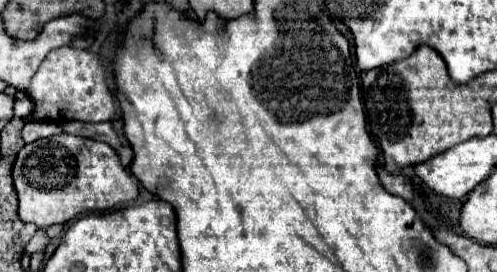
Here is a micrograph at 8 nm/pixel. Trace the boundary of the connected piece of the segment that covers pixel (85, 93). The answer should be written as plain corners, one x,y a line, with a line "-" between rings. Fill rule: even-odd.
71,46
55,48
41,62
39,70
31,78
29,88
25,90
35,110
31,114
37,122
55,122
65,124
71,120
81,122
111,122
115,118
115,94
107,86
107,72
103,66
103,58
89,50
77,50

